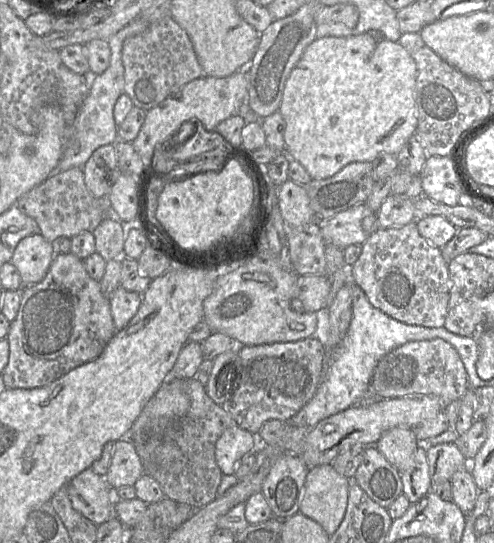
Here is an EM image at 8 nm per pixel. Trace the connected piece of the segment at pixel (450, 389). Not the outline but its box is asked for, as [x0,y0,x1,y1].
[370,341,469,403]

